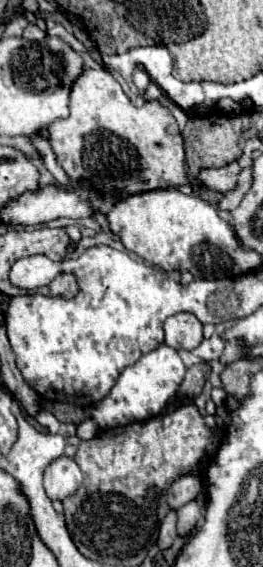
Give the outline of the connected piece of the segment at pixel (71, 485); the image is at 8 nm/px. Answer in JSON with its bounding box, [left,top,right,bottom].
[44,457,82,501]

